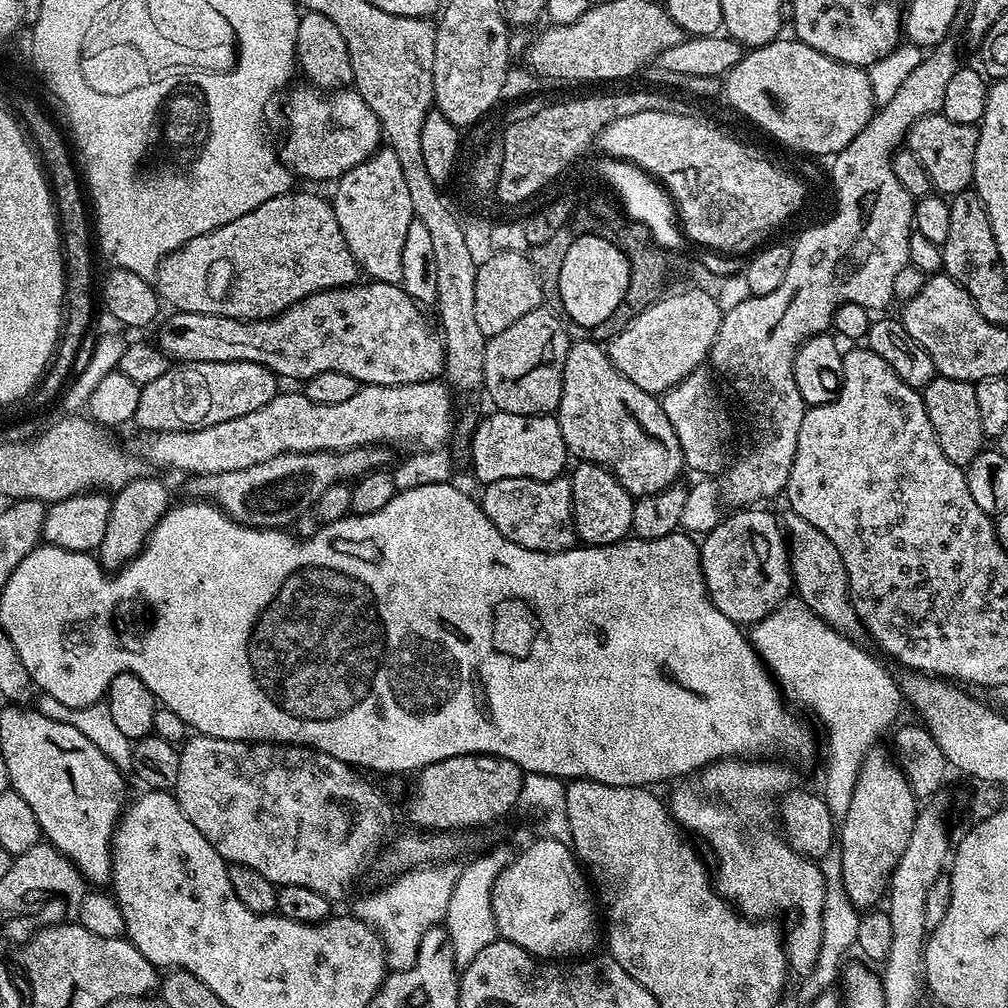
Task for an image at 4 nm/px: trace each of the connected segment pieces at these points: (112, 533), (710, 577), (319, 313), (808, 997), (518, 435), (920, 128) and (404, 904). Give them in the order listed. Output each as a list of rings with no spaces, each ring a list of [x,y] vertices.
[[[145,474],[140,479],[122,486],[119,492],[111,497],[111,502],[110,522],[106,522],[106,534],[102,537],[98,549],[98,560],[105,569],[119,570],[135,556],[139,556],[150,534],[168,512],[170,501],[167,486],[162,481],[155,480],[151,474]]]
[[[748,506],[743,510],[733,511],[736,512],[733,516],[725,515],[720,523],[713,526],[699,541],[702,574],[708,596],[714,606],[718,606],[722,614],[726,614],[726,618],[741,626],[751,626],[766,618],[789,599],[794,588],[792,570],[788,566],[790,545],[786,533],[781,521],[775,520],[770,513],[763,512],[762,509],[760,506]]]
[[[377,280],[357,282],[347,288],[315,292],[268,320],[239,320],[218,314],[173,311],[172,317],[160,328],[158,347],[176,362],[254,362],[258,366],[266,366],[277,377],[284,379],[285,376],[297,382],[326,370],[338,370],[338,374],[350,374],[361,385],[413,384],[435,380],[444,370],[441,333],[433,325],[432,329],[420,312],[423,312],[421,305],[412,300],[400,284],[383,284]]]
[[[833,846],[824,856],[819,857],[818,863],[824,875],[824,885],[826,886],[826,898],[822,906],[822,946],[818,946],[818,962],[814,962],[814,970],[810,970],[799,981],[800,989],[796,992],[796,1000],[800,1006],[807,1006],[823,992],[837,987],[842,969],[849,959],[848,951],[853,951],[858,938],[858,922],[861,918],[861,913],[852,905],[844,889],[839,847]]]
[[[499,410],[493,413],[477,423],[470,445],[472,472],[481,482],[487,485],[502,478],[552,480],[565,475],[570,457],[555,415],[523,416]]]
[[[943,114],[927,116],[908,130],[906,146],[922,162],[922,170],[930,178],[933,189],[951,198],[958,192],[967,192],[973,187],[974,154],[978,150],[980,137],[977,125],[950,122]]]
[[[456,862],[425,864],[391,877],[381,892],[353,902],[351,915],[371,924],[382,938],[391,971],[410,970],[416,965],[426,930],[443,925],[444,915],[450,906],[450,894],[454,894],[454,882],[458,882],[460,870],[461,865]]]

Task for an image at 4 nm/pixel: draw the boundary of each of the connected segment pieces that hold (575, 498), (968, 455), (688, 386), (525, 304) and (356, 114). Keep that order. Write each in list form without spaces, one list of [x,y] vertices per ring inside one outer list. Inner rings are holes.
[[[577,463],[570,472],[572,481],[572,517],[576,535],[585,545],[619,544],[632,531],[632,506],[634,498],[607,472],[597,464]]]
[[[937,374],[922,390],[926,414],[930,418],[930,426],[934,426],[938,446],[942,446],[942,454],[946,454],[950,462],[961,466],[967,466],[986,448],[982,417],[978,411],[978,397],[974,395],[975,389],[973,381],[946,378]]]
[[[697,370],[680,384],[675,384],[663,393],[662,403],[666,418],[670,418],[670,426],[674,426],[674,434],[678,434],[678,446],[682,446],[685,465],[700,472],[696,474],[720,474],[726,468],[724,439],[728,436],[728,416],[720,409],[720,400],[712,389],[713,377],[705,372]]]
[[[492,252],[485,260],[479,261],[474,278],[474,315],[478,317],[478,326],[482,329],[484,337],[502,334],[506,326],[518,322],[525,314],[530,314],[530,310],[541,307],[546,293],[538,282],[538,274],[534,270],[531,259],[522,252]]]
[[[303,86],[304,88],[293,87],[291,91],[287,93],[288,105],[284,108],[284,124],[288,129],[284,132],[284,141],[278,144],[278,155],[285,164],[288,165],[289,172],[300,176],[304,180],[329,180],[329,182],[335,182],[340,179],[342,174],[346,174],[350,170],[354,170],[354,166],[358,166],[362,162],[369,160],[373,154],[379,152],[382,147],[382,133],[380,131],[380,120],[374,114],[374,110],[370,110],[370,106],[366,106],[366,102],[362,98],[362,94],[358,94],[354,90],[321,90],[319,88],[313,88],[311,86]]]

